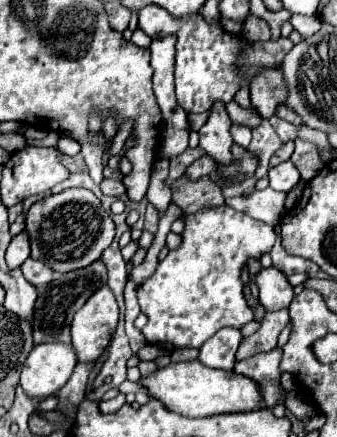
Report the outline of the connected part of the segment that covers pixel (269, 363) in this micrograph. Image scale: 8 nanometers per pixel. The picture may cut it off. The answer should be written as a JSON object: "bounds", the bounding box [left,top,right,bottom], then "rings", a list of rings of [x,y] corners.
{"bounds":[235,346,283,408],"rings":[[[277,346],[273,348],[273,352],[259,352],[257,356],[245,358],[241,362],[235,364],[235,372],[253,378],[263,392],[265,404],[271,408],[275,406],[275,402],[281,398],[277,382],[279,382],[279,362],[281,362],[281,354],[283,350]]]}

